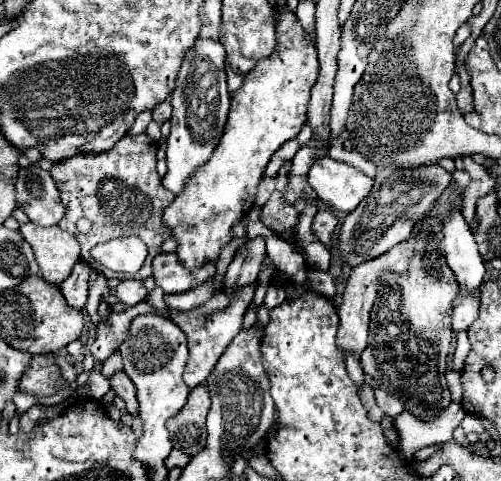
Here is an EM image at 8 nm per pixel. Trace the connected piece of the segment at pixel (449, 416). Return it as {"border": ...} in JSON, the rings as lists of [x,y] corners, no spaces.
{"border":[[[451,403],[447,409],[443,409],[443,415],[437,419],[425,423],[413,417],[411,413],[403,411],[401,415],[395,417],[395,427],[401,440],[401,445],[397,449],[399,459],[403,463],[413,461],[413,453],[435,443],[445,443],[453,439],[455,427],[463,421],[465,411],[461,409],[459,403]]]}

